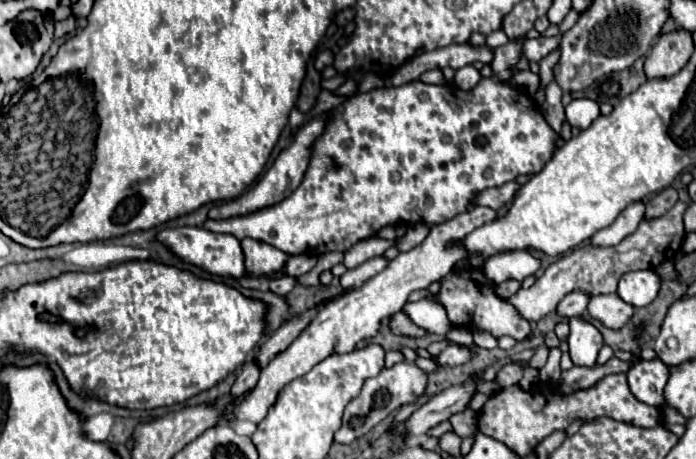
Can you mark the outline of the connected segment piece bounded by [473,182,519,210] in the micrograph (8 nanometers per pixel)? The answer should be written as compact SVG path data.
M507 182L499 188L485 188L483 192L479 192L479 196L475 196L473 204L479 204L479 206L489 206L493 210L499 210L503 206L507 206L515 194L519 186L515 182Z

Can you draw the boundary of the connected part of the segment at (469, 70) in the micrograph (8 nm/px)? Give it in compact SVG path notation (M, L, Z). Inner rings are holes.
M463 66L463 68L459 68L457 72L455 72L455 84L461 88L461 90L471 90L471 88L475 88L477 84L479 84L479 80L481 80L481 74L479 74L479 70L475 68L475 66Z

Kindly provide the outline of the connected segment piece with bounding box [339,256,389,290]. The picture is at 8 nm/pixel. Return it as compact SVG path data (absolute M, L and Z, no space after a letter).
M377 256L377 258L371 258L367 262L363 262L361 266L353 268L353 270L347 270L339 280L341 280L341 286L343 288L361 288L371 276L379 274L385 266L389 264L389 260L385 260L383 256Z

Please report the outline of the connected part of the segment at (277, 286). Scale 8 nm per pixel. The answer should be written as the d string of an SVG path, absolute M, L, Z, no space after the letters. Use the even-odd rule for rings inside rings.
M285 276L285 278L279 278L279 280L271 280L269 282L269 290L279 294L279 296L287 296L287 292L291 292L291 288L295 286L295 278L293 276Z

